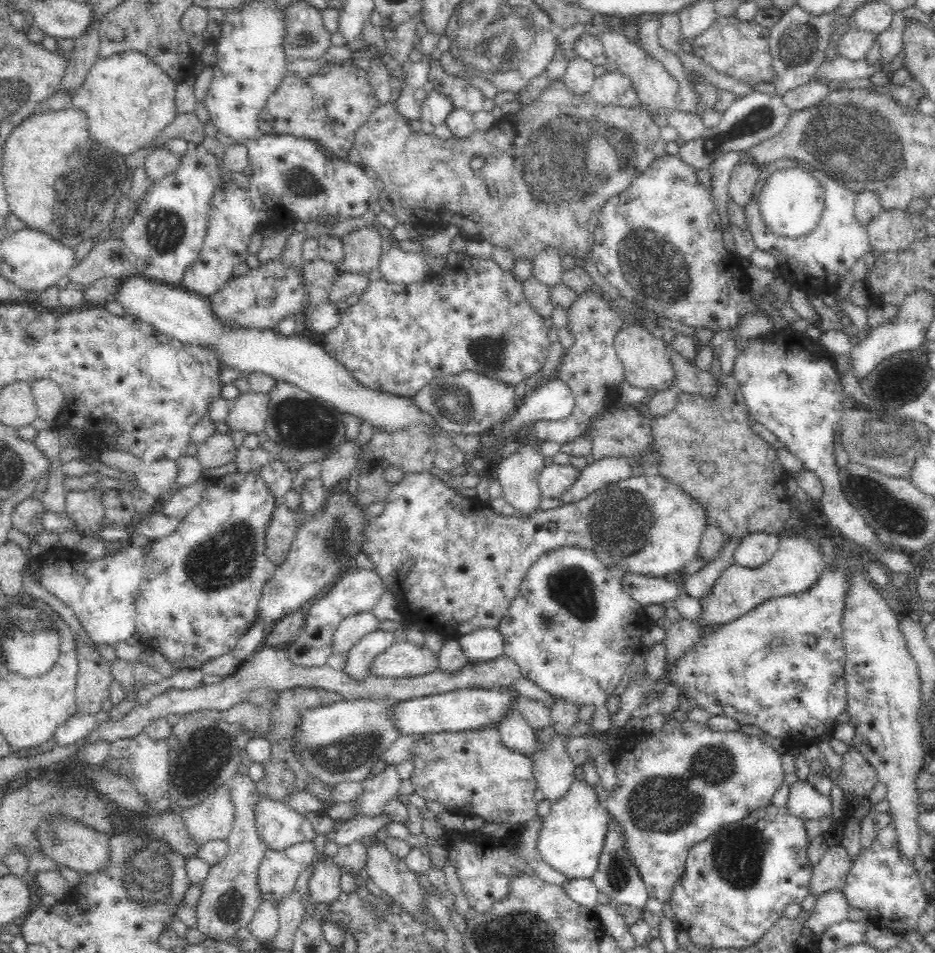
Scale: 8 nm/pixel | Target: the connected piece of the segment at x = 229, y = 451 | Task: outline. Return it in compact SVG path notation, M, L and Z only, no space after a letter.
M216 432L204 442L195 445L195 449L193 457L200 463L201 468L206 470L235 462L237 455L237 450L228 433Z

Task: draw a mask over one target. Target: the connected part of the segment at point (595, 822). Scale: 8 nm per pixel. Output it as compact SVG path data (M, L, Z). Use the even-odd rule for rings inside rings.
M574 781L568 794L552 804L548 817L542 821L537 838L537 852L546 865L569 879L591 878L598 868L609 811L599 803L594 789L586 781Z

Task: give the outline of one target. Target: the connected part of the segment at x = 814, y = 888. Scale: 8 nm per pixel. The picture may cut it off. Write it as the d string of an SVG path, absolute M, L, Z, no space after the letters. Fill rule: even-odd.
M841 844L829 845L813 869L809 880L809 895L820 898L826 892L843 892L846 878L850 873L851 860Z

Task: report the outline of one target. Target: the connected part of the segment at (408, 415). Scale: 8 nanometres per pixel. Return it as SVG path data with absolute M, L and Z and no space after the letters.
M137 275L120 281L115 300L126 309L128 315L154 331L182 344L213 350L223 366L238 370L243 376L260 373L277 381L293 382L301 390L338 407L342 413L353 414L358 420L373 424L376 429L393 431L412 423L426 423L432 428L436 423L426 411L418 411L406 397L372 391L358 385L346 367L326 352L320 342L298 333L286 336L275 329L230 328L218 319L210 301L195 292L179 290L176 286Z

